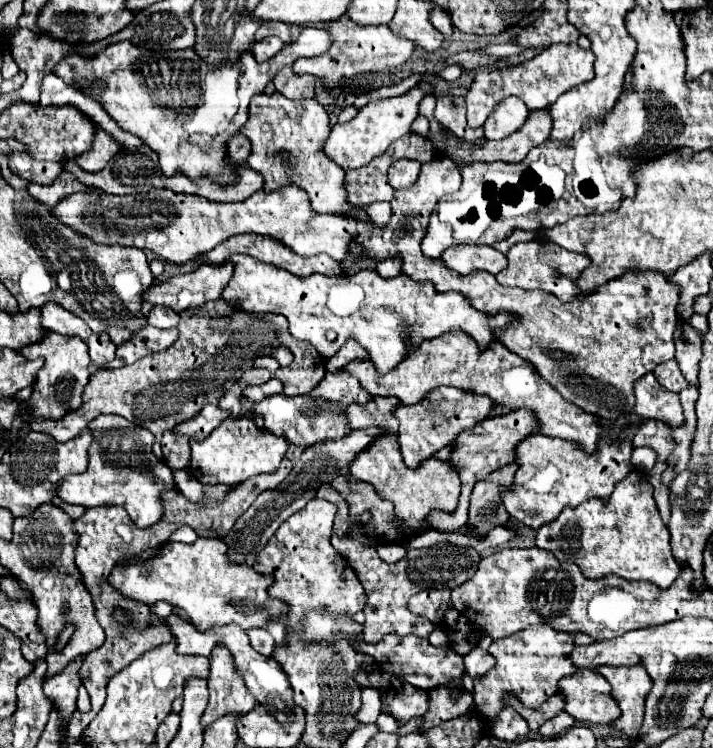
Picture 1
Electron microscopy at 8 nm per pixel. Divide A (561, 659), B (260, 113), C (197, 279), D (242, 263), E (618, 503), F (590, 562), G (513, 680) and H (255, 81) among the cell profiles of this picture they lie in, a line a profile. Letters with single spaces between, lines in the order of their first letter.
A G
B
C
D
E F
H

